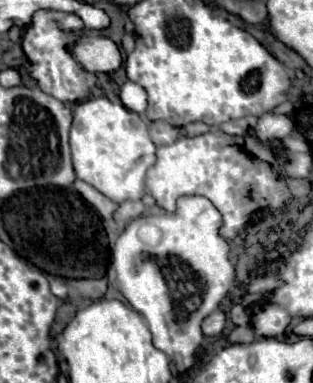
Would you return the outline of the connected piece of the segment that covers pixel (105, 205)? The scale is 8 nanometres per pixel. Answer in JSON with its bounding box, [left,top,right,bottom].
[74,179,116,223]

